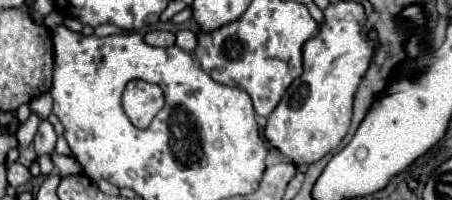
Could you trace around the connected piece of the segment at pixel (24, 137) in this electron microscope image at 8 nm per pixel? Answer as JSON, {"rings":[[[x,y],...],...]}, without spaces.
{"rings":[[[31,114],[29,120],[19,126],[19,130],[17,130],[17,142],[19,142],[19,146],[29,146],[29,144],[33,142],[39,122],[41,122],[41,120],[39,120],[35,114]]]}

